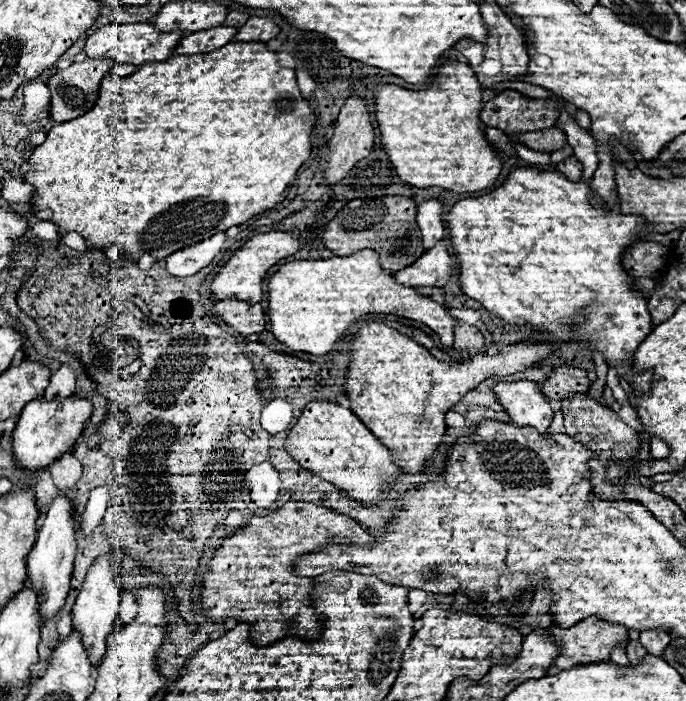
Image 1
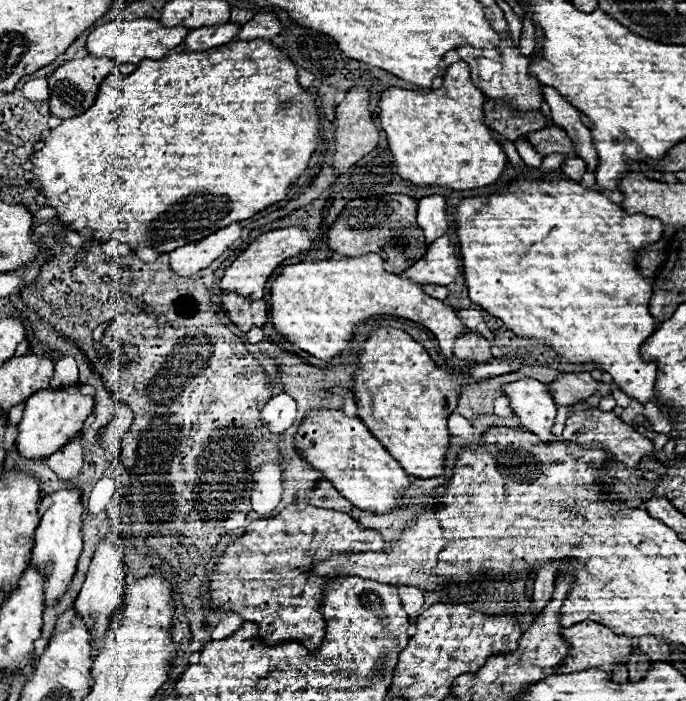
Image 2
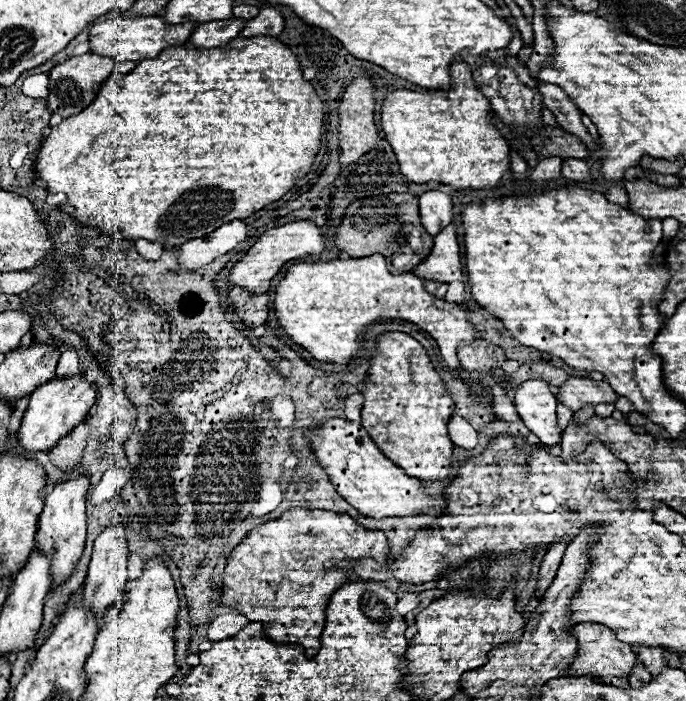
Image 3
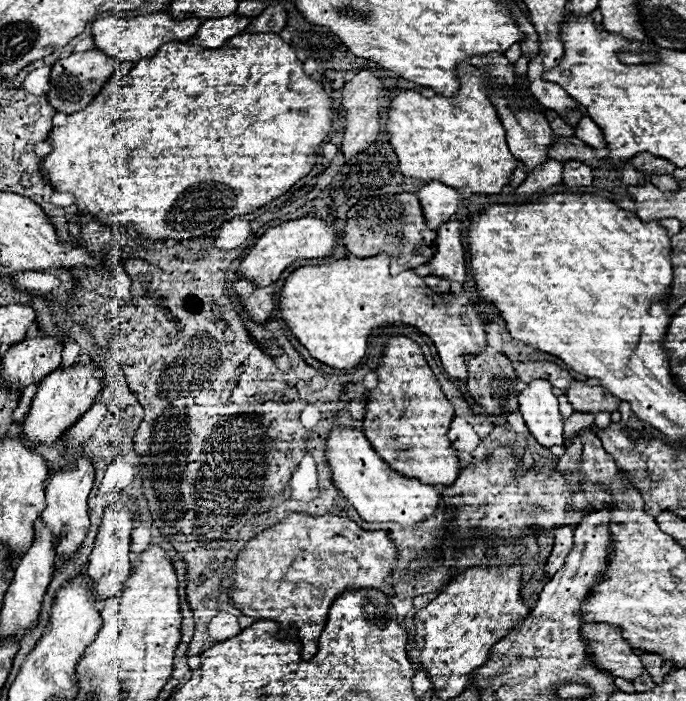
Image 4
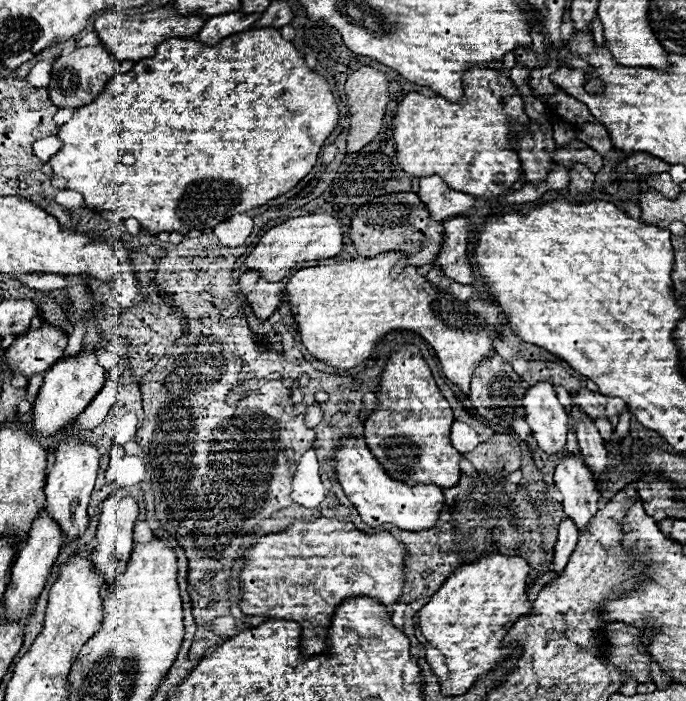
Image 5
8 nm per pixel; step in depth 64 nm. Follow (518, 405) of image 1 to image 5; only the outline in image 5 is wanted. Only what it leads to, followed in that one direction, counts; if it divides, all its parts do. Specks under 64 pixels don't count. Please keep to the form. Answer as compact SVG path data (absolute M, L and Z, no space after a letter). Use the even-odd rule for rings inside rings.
M536 382L522 398L526 422L532 428L532 436L538 446L548 454L558 454L566 446L566 418L562 404L556 398L550 382Z

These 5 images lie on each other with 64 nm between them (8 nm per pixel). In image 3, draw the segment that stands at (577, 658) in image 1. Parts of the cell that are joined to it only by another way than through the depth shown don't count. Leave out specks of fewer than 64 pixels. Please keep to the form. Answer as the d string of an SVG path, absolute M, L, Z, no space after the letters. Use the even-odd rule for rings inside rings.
M594 622L572 626L570 634L578 640L578 656L570 674L598 674L598 676L630 676L636 654L628 644L620 642L616 634Z

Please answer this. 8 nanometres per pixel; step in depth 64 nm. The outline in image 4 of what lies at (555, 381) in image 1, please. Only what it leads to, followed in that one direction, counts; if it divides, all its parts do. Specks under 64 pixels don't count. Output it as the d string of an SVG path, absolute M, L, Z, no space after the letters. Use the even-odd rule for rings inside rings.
M574 380L566 390L566 400L572 404L574 410L578 412L614 412L616 406L620 404L620 400L616 396L612 396L610 392L606 392L602 386L588 386L586 382L578 382Z

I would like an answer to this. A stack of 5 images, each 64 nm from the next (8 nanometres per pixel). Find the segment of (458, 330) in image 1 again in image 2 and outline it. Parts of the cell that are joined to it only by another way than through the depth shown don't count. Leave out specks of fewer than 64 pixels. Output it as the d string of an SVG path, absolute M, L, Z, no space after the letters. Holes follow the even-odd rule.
M466 328L466 332L456 338L454 356L470 360L470 362L484 362L484 360L494 358L490 348L492 346L490 346L490 342L484 336L480 336L478 332Z

